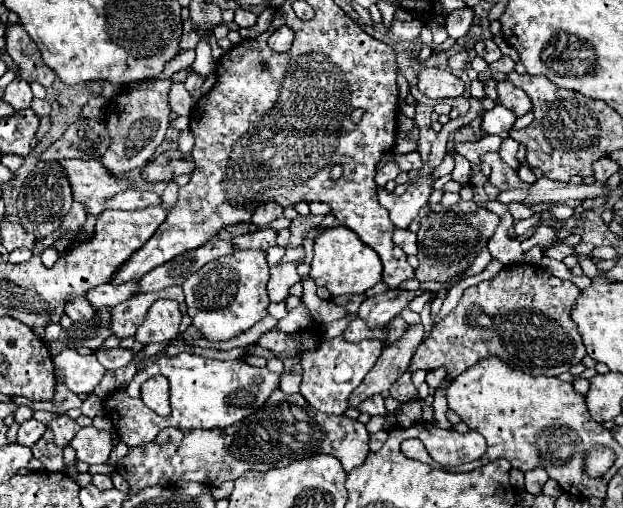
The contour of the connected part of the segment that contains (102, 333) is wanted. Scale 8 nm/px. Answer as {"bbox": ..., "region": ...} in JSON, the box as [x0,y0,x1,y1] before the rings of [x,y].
{"bbox":[43,308,113,358],"region":[[[99,308],[95,322],[81,322],[79,326],[71,324],[59,334],[57,340],[43,338],[43,344],[47,346],[53,358],[55,354],[59,354],[59,350],[65,350],[65,348],[77,350],[81,346],[87,346],[91,350],[97,350],[111,336],[111,328],[107,326],[107,322],[111,322],[111,310],[113,308]]]}

